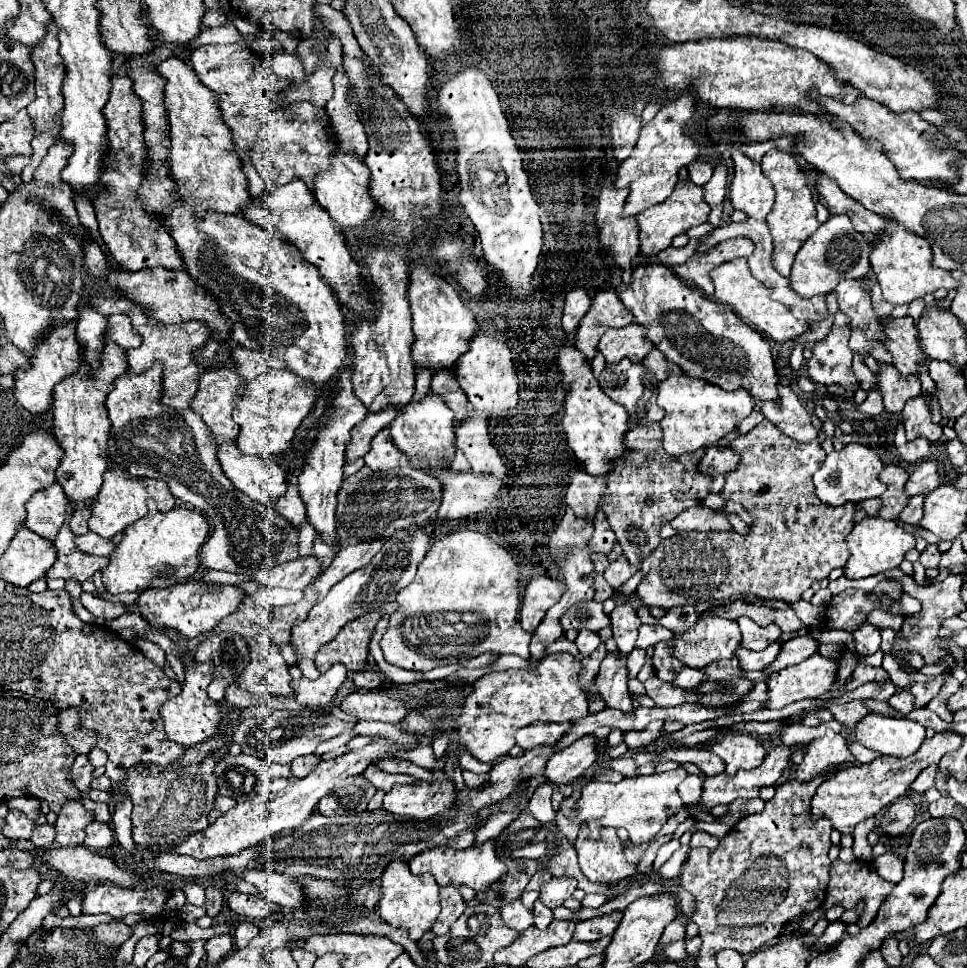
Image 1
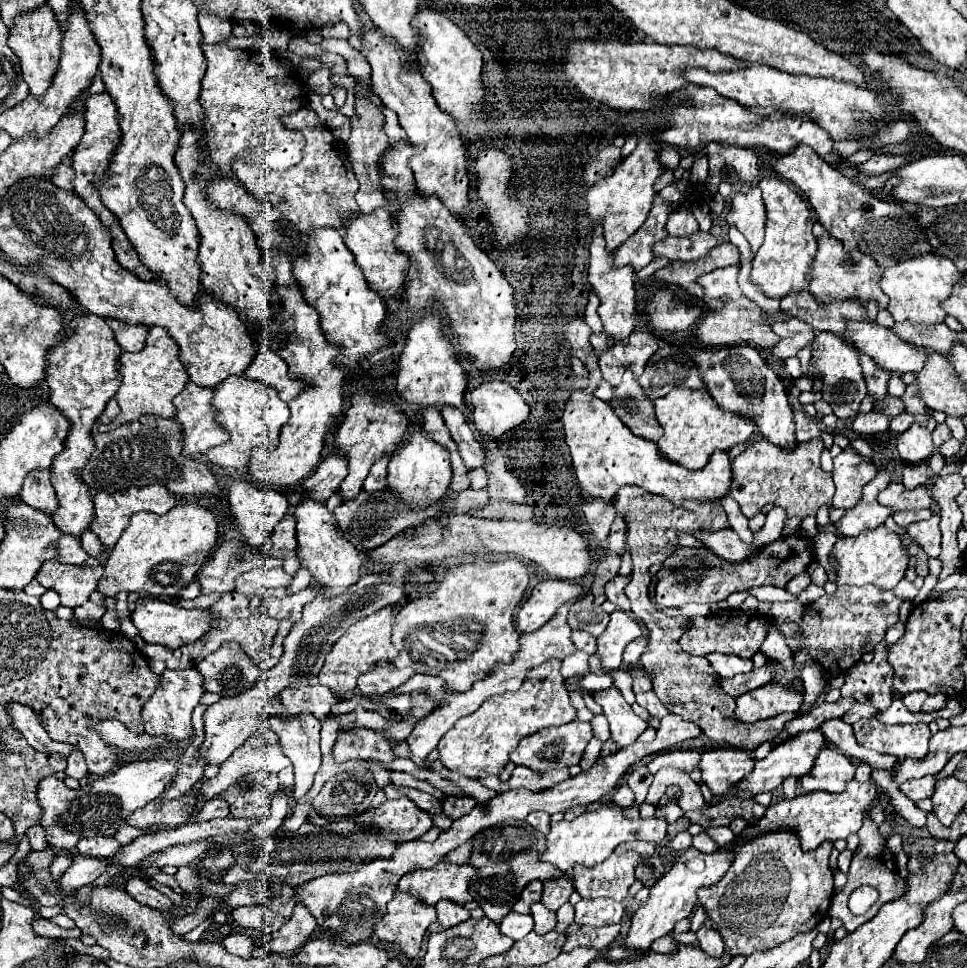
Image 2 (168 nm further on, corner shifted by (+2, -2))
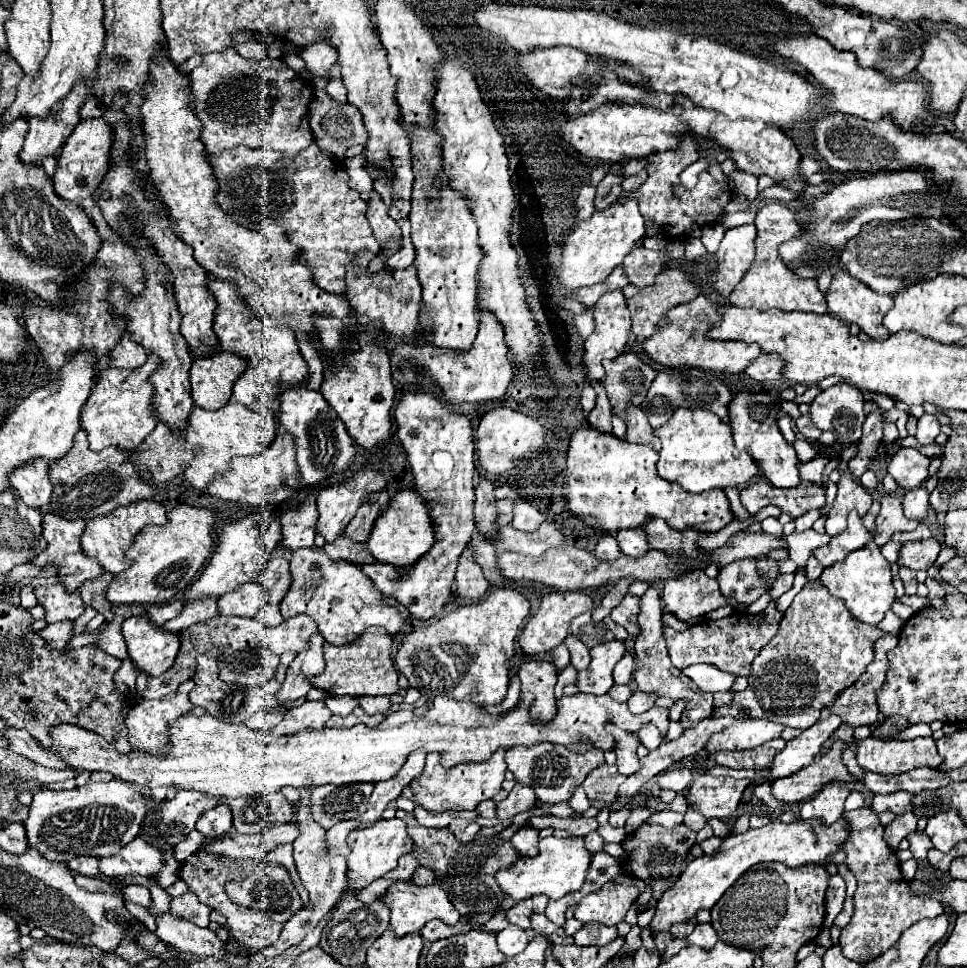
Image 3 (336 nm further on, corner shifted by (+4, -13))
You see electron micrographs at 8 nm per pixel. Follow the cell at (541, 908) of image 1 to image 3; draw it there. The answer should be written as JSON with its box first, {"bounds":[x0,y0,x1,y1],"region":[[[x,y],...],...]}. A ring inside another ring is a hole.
{"bounds":[531,913,561,937],"region":[[[535,913],[535,915],[531,915],[531,923],[533,923],[533,931],[537,933],[537,935],[545,935],[545,937],[549,937],[549,935],[561,935],[561,927],[557,927],[555,923],[551,923],[543,913]]]}

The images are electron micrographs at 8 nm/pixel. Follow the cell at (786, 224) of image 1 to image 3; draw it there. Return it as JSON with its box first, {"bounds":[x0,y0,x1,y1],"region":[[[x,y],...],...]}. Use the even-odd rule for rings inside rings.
{"bounds":[729,201,827,313],"region":[[[767,201],[757,211],[755,217],[757,227],[757,255],[751,265],[751,271],[741,279],[741,283],[731,291],[729,301],[735,307],[753,307],[753,309],[781,309],[781,311],[811,311],[825,313],[827,303],[823,293],[817,287],[817,279],[803,279],[793,269],[785,265],[779,257],[779,245],[791,239],[799,239],[803,235],[803,227],[797,223],[797,217],[791,209],[787,209],[779,201]]]}

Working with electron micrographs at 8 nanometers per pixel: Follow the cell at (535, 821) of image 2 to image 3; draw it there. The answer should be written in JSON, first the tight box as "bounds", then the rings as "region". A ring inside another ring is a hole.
{"bounds":[511,827,539,857],"region":[[[521,827],[513,837],[511,837],[511,845],[519,851],[519,855],[523,857],[533,857],[537,855],[539,847],[539,829],[535,827]]]}

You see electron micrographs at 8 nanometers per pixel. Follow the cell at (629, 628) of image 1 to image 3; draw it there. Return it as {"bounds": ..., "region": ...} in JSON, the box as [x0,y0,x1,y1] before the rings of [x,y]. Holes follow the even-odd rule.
{"bounds":[577,639,625,695],"region":[[[611,639],[605,643],[599,643],[597,647],[591,649],[591,663],[585,671],[579,671],[577,675],[577,685],[583,693],[593,693],[593,695],[603,695],[613,687],[613,667],[615,663],[625,655],[625,641]]]}

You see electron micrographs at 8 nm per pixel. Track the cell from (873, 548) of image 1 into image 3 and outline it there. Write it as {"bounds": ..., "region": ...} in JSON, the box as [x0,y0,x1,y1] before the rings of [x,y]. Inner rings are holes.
{"bounds":[821,541,895,623],"region":[[[869,541],[865,547],[849,553],[843,563],[833,563],[825,567],[821,573],[821,583],[827,585],[831,595],[841,597],[851,615],[865,623],[879,623],[895,601],[895,587],[891,579],[891,563],[881,555],[881,547],[875,541]]]}

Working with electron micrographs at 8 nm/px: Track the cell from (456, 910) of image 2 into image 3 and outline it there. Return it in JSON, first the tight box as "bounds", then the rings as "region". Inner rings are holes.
{"bounds":[421,919,471,941],"region":[[[435,919],[435,921],[427,923],[427,925],[421,929],[421,935],[423,935],[423,939],[427,939],[427,941],[437,941],[437,939],[447,939],[447,937],[453,937],[453,935],[459,935],[459,933],[467,933],[469,929],[471,929],[469,923],[447,925],[447,923],[443,923],[441,919]]]}

